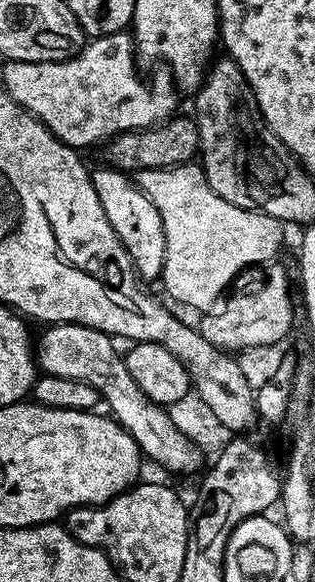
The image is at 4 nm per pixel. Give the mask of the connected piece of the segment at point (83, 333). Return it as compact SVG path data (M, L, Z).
M48 324L43 334L37 337L37 365L44 374L60 376L62 379L73 379L79 383L88 384L96 389L98 396L105 402L116 421L133 435L140 450L148 462L156 461L163 469L171 473L195 473L203 465L204 450L194 444L186 435L173 425L168 410L161 405L155 405L147 398L145 391L137 387L133 375L129 375L127 363L122 352L115 350L116 342L108 334L97 331L88 325L53 325Z

